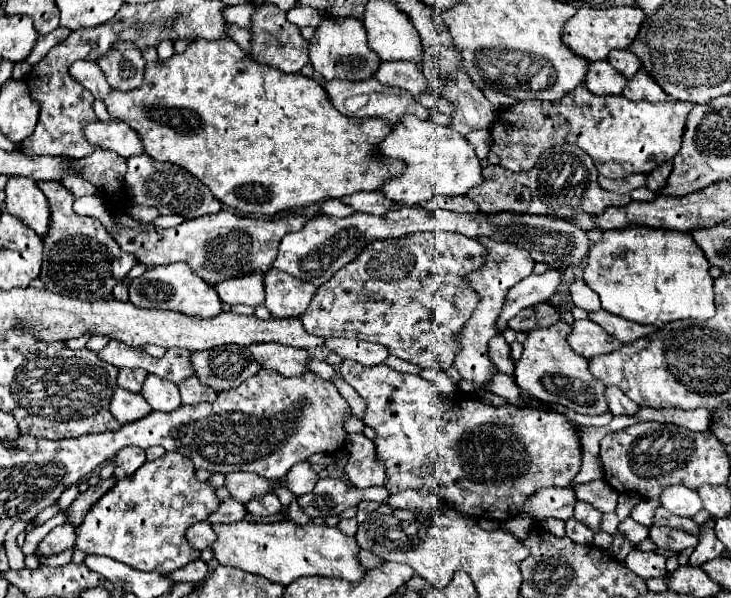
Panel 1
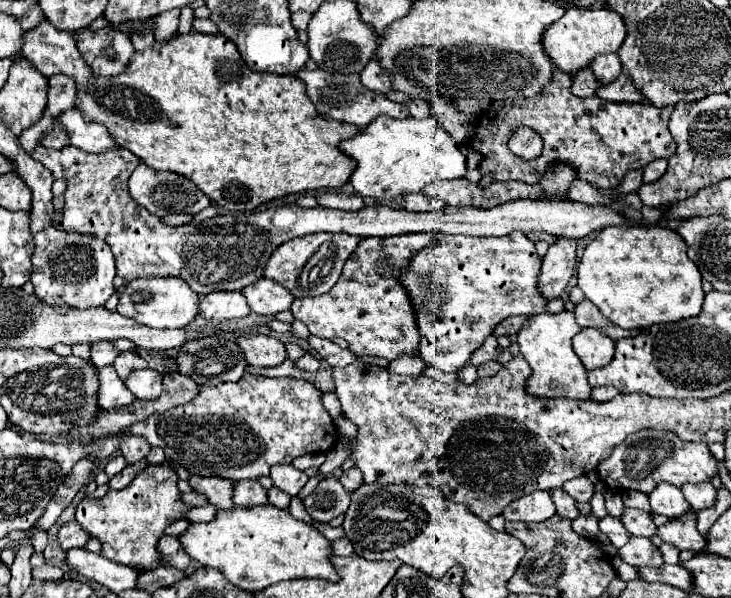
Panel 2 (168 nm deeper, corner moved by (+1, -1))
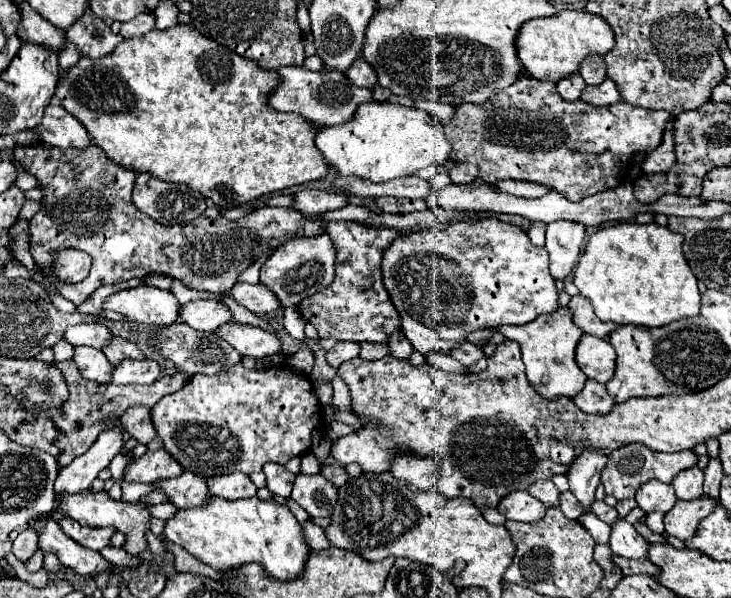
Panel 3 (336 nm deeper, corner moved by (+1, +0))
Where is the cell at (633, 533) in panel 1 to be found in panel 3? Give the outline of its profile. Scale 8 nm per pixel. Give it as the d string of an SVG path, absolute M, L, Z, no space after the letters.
M582 515L578 517L578 521L590 531L590 535L594 537L596 543L608 543L610 541L610 525L602 523L602 519L598 519L596 515Z

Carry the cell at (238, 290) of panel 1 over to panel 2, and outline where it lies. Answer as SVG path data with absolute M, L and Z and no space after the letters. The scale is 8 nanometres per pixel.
M212 292L200 298L198 314L210 324L218 326L226 320L238 320L250 314L246 298L242 292Z

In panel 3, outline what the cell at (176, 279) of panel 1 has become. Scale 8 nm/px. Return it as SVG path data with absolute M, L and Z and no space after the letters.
M140 285L134 289L122 289L118 293L112 293L106 299L104 307L120 313L134 323L168 327L170 323L178 321L180 303L172 291Z

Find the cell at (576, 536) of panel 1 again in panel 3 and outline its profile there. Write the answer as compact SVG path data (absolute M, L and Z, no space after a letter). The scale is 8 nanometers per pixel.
M586 449L582 455L574 461L574 467L568 471L570 491L580 501L584 513L590 513L590 507L594 503L594 491L600 483L600 471L606 465L606 455L596 449Z

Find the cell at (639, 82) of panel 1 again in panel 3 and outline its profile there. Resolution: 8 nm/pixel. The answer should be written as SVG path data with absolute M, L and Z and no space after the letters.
M606 79L600 85L586 87L582 93L582 99L592 105L612 105L612 103L618 103L622 99L622 95L620 95L618 87L614 85L614 81Z

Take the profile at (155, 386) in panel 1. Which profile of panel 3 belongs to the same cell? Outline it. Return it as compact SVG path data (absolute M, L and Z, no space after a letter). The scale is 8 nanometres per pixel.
M142 359L142 361L130 361L114 367L112 383L114 385L150 385L160 377L160 365L154 359Z

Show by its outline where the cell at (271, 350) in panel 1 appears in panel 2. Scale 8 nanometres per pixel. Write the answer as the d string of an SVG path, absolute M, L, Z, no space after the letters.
M240 334L236 342L246 354L246 362L252 366L268 368L268 366L278 366L286 360L286 346L272 336Z

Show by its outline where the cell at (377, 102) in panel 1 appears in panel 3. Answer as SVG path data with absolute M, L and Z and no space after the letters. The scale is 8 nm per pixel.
M280 67L278 69L282 83L278 85L278 89L270 95L270 105L278 111L292 111L292 113L300 113L302 117L310 119L312 123L320 123L320 125L344 125L348 123L358 105L368 103L368 101L376 101L370 89L362 89L362 87L354 87L350 83L350 79L346 79L344 73L338 71L308 71L304 67Z

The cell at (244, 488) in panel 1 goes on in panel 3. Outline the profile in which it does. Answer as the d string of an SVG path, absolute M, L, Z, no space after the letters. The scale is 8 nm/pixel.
M182 473L174 479L164 479L156 483L158 489L162 489L170 503L174 503L178 509L190 509L190 507L202 507L212 497L206 479L194 473Z

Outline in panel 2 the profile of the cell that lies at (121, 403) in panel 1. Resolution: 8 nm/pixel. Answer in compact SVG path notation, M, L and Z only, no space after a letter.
M112 366L98 368L98 406L100 408L116 408L126 406L134 400L134 394L124 386Z

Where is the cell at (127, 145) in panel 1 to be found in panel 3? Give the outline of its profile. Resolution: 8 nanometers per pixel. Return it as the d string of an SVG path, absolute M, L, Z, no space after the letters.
M58 105L46 107L44 119L36 131L40 133L40 139L44 143L60 149L68 149L68 147L86 149L92 143L86 127L82 127L82 123L74 119L74 115L70 115L64 107Z

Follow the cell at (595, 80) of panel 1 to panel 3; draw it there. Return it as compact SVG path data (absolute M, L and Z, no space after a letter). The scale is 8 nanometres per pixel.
M574 73L574 75L570 75L570 77L562 79L562 81L558 81L558 93L560 93L566 101L576 101L576 99L580 99L584 87L586 87L586 83L584 83L582 75L578 75L578 73Z

